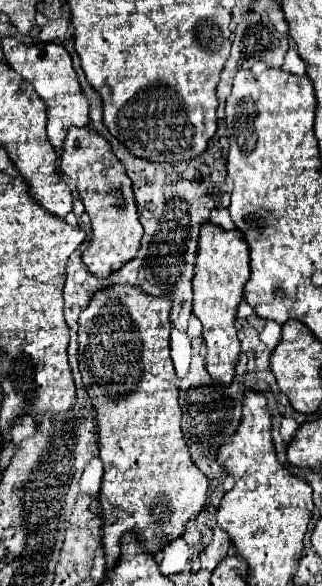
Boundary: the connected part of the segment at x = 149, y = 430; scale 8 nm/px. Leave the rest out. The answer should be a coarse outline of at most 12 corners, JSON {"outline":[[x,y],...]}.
{"outline":[[97,290],[79,368],[107,570],[205,508],[181,434],[171,300]]}

